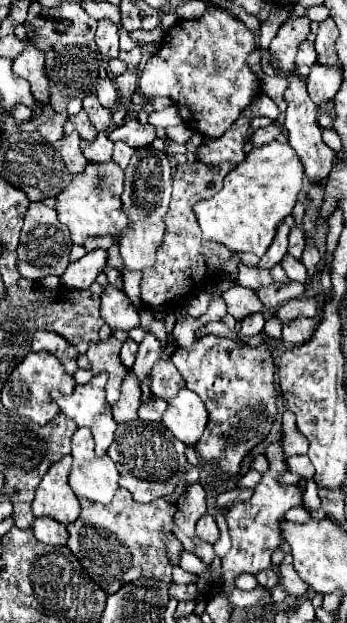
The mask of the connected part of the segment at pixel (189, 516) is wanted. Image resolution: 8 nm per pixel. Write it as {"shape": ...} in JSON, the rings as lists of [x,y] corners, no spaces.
{"shape":[[[200,482],[188,486],[188,492],[182,494],[178,498],[176,504],[176,514],[174,514],[174,536],[182,542],[184,550],[196,554],[202,562],[206,562],[208,566],[214,560],[214,550],[210,544],[202,542],[196,536],[196,520],[202,518],[202,514],[206,514],[206,502],[204,502],[204,488]]]}

